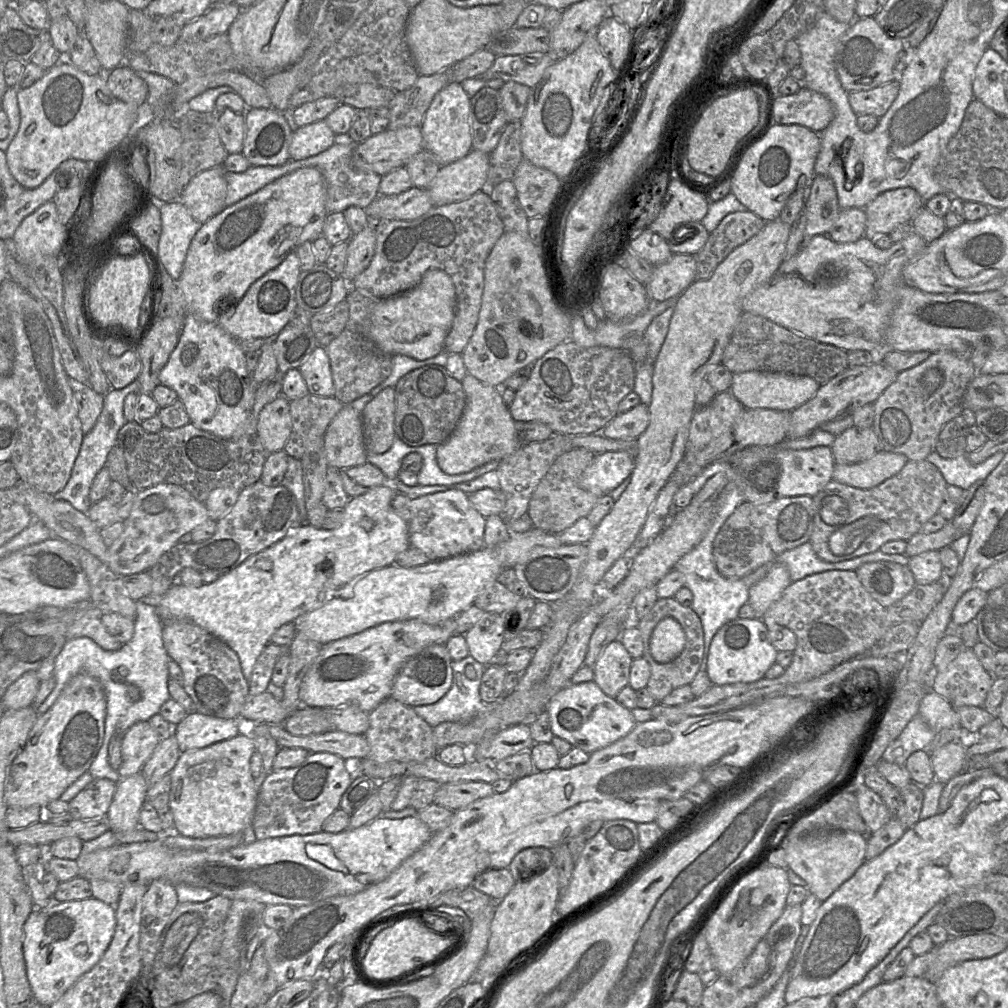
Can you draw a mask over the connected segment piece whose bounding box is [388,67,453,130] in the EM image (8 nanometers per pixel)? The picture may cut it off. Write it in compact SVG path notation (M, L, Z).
M453 67L430 76L419 76L413 86L396 92L388 109L390 121L388 129L401 127L421 127L425 114L435 95L452 81Z

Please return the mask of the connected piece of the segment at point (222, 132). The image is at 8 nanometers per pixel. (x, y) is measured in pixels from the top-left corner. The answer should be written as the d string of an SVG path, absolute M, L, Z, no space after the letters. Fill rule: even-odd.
M230 109L217 112L217 131L229 154L242 152L245 135L245 116Z

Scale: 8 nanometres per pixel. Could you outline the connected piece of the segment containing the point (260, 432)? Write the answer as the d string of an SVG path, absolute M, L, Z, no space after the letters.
M279 395L264 406L258 416L257 435L268 453L284 449L291 433L290 400Z

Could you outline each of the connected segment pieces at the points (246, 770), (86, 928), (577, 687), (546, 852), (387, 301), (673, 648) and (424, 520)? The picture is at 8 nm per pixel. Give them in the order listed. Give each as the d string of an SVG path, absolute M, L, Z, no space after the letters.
M239 734L201 749L181 753L169 773L169 806L176 833L204 839L233 835L252 825L258 795L250 772L250 759L255 751L251 736Z
M89 897L34 908L24 924L23 955L33 997L51 1006L90 971L107 950L115 931L115 906Z
M595 681L568 684L550 700L546 711L553 735L589 754L625 737L637 724L631 711L606 695Z
M529 847L518 852L508 866L516 882L526 881L527 874L540 873L553 860L553 851L545 847Z
M428 269L412 289L375 302L369 338L386 354L426 360L443 351L455 310L456 292L451 277L443 270Z
M673 617L662 619L650 639L650 652L655 661L669 663L679 656L686 642L681 624Z
M449 489L418 498L397 493L392 507L407 521L410 547L421 550L430 561L443 560L485 547L486 518L472 507L468 494L463 491Z

